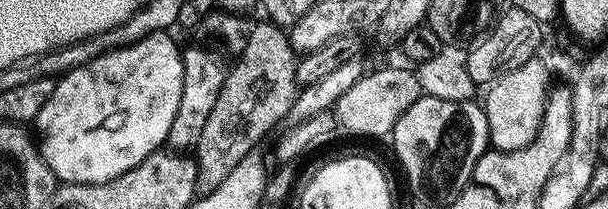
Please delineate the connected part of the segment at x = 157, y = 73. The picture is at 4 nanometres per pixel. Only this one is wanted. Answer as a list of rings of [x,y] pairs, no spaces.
[[[165,30],[151,32],[126,43],[124,46],[114,46],[109,52],[102,52],[97,56],[95,62],[87,62],[73,68],[54,83],[53,92],[47,98],[47,102],[43,102],[43,110],[39,110],[35,127],[37,127],[36,135],[39,137],[41,157],[45,159],[46,166],[51,169],[58,181],[67,184],[102,184],[108,180],[114,180],[119,174],[139,166],[139,162],[143,162],[143,158],[158,151],[168,141],[171,121],[175,118],[175,110],[179,110],[179,98],[183,94],[182,49],[177,48],[176,42],[169,35],[170,33]]]

